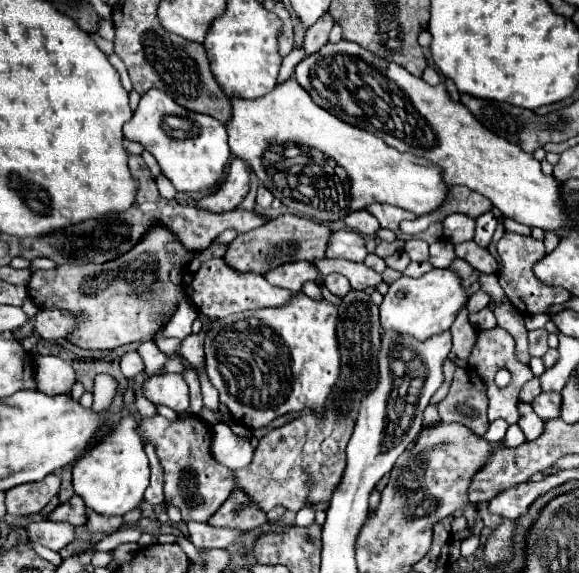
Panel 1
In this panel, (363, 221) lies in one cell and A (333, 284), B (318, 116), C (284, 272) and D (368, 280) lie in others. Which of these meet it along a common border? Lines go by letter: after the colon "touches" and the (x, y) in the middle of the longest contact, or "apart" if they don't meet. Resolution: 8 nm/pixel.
A: apart
B: touches (353, 211)
C: apart
D: apart

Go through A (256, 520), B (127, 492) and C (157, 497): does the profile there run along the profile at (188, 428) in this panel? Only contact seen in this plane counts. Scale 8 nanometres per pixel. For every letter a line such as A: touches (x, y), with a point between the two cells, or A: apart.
A: touches (220, 506)
B: touches (138, 432)
C: touches (161, 466)

